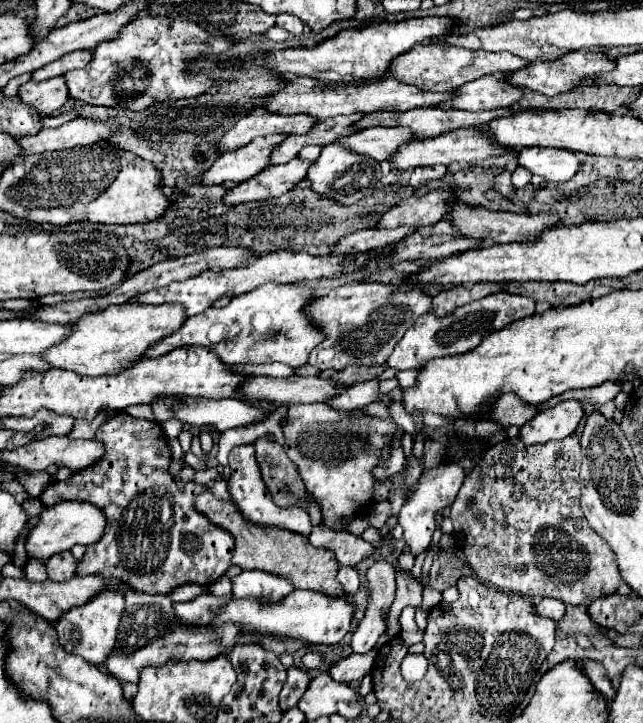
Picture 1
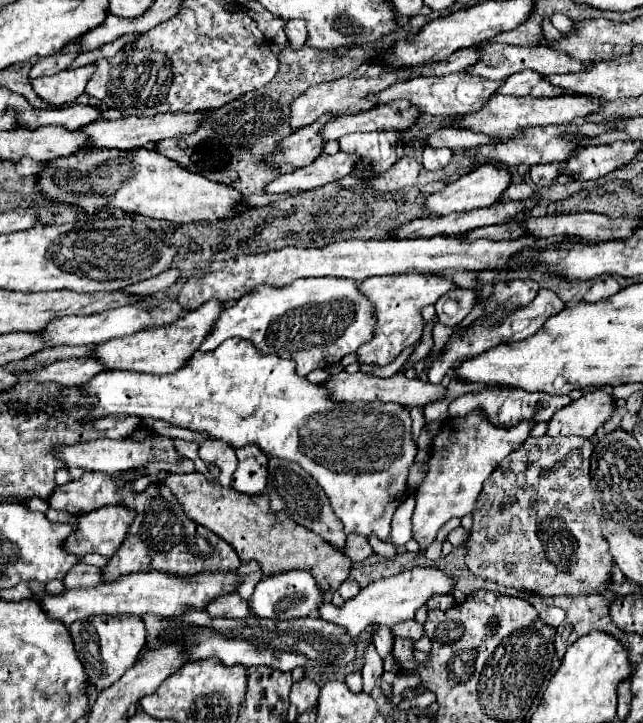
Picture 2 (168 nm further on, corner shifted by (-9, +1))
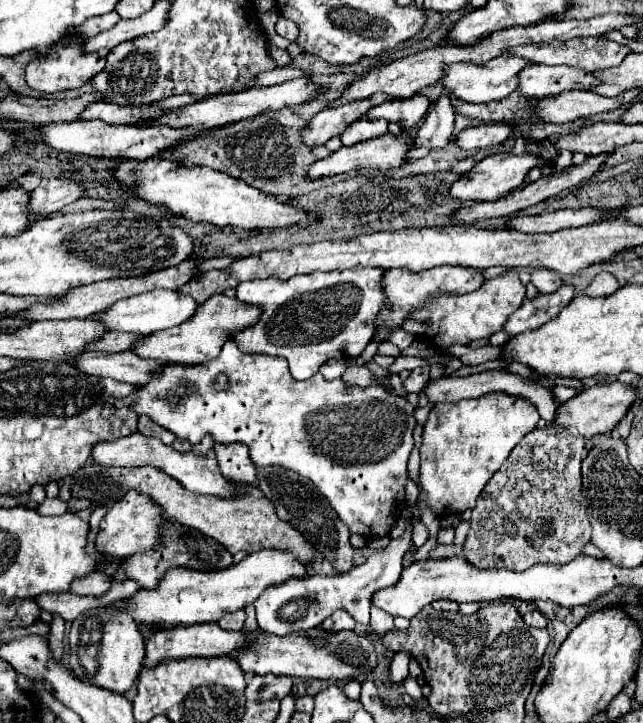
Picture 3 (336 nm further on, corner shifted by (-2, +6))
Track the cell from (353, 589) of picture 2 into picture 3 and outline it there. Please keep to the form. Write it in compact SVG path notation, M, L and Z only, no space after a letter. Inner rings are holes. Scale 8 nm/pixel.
M338 611L322 623L322 629L330 631L330 633L338 633L338 631L354 631L354 625L356 625L356 621L350 615Z

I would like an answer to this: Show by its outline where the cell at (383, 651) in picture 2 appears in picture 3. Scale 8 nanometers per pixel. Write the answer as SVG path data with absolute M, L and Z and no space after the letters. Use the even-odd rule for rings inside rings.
M406 507L404 515L408 517L408 527L406 531L398 537L392 539L390 545L382 551L376 551L374 555L368 557L368 561L360 567L354 567L346 575L338 577L326 577L326 575L312 575L306 581L286 581L286 585L276 585L274 589L268 589L254 601L256 607L256 617L258 617L258 629L270 635L290 635L298 631L308 631L314 627L320 627L326 617L330 617L334 611L342 609L350 617L354 617L356 623L368 623L370 621L370 599L372 595L382 589L398 583L400 573L404 569L402 559L408 549L412 549L412 507Z

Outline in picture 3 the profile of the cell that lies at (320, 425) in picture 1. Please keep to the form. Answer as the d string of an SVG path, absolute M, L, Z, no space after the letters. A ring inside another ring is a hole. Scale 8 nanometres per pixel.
M230 339L222 347L222 353L206 365L170 365L166 371L162 371L160 377L154 377L134 395L118 401L118 405L128 405L138 415L148 415L152 421L172 431L178 439L188 439L192 445L200 443L204 435L212 435L212 439L218 443L248 445L250 459L256 467L278 465L310 479L334 507L338 517L350 527L350 531L362 537L388 535L406 507L404 485L408 479L406 463L414 449L414 405L410 405L404 397L388 393L382 385L372 383L362 389L358 385L346 385L342 379L326 381L320 373L306 381L296 381L288 371L286 359L246 355ZM218 373L228 375L228 391L218 393L214 389L214 377ZM190 385L196 385L198 393L192 393ZM174 387L184 387L188 399L182 399L172 409L166 401L166 393Z

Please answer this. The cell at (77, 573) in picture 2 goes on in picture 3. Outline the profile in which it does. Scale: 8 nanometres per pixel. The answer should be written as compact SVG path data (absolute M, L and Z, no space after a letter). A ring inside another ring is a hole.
M94 571L94 573L90 573L90 577L82 577L82 579L74 581L74 585L70 587L70 593L104 595L108 589L110 589L110 577L102 571Z

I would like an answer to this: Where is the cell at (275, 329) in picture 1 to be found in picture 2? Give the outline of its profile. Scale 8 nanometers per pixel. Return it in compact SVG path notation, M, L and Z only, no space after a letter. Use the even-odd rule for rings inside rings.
M301 278L283 288L261 286L261 290L253 290L253 294L247 294L233 308L227 308L219 314L209 338L201 342L199 350L211 352L227 338L243 338L253 342L263 354L277 354L281 358L297 360L297 374L301 376L307 376L317 368L333 366L343 356L353 354L363 342L371 338L373 332L373 310L369 310L369 302L361 298L357 286L359 282L349 282L345 278Z

